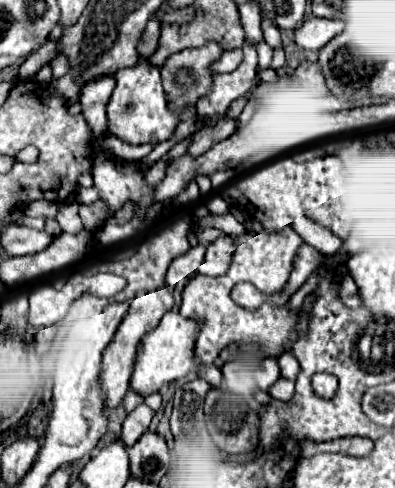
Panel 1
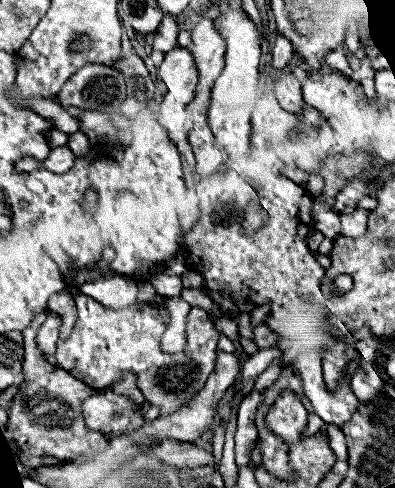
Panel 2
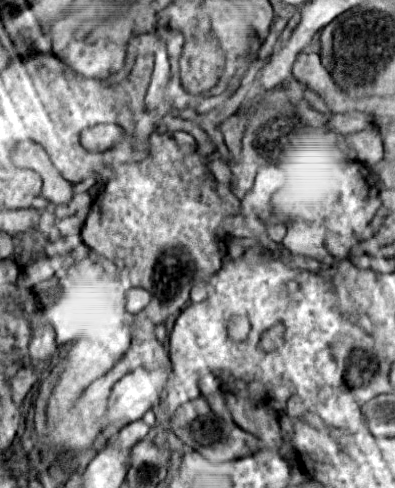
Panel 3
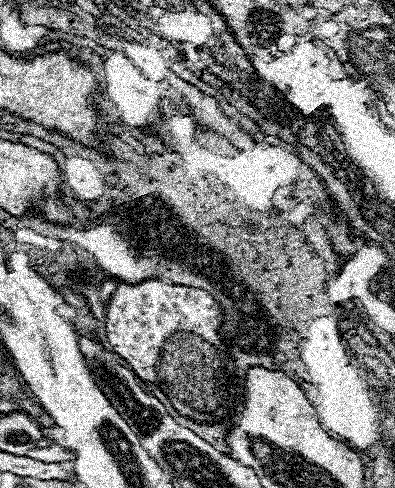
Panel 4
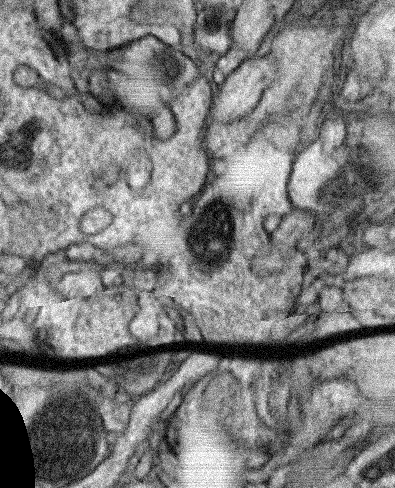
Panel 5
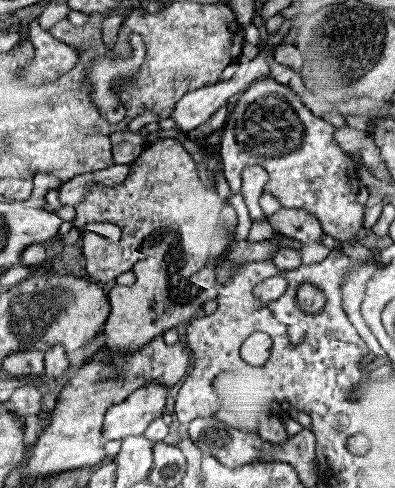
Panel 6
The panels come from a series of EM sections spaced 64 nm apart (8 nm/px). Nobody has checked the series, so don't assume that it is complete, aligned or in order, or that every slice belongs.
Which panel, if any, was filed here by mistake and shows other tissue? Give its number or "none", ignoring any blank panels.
4

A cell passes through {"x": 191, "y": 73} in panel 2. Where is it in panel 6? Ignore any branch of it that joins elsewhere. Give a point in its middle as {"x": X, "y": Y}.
{"x": 147, "y": 403}

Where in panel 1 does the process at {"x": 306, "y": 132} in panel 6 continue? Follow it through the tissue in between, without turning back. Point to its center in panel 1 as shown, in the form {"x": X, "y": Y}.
{"x": 305, "y": 203}

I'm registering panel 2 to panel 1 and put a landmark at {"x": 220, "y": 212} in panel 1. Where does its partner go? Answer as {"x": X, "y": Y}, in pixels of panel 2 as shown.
{"x": 180, "y": 288}

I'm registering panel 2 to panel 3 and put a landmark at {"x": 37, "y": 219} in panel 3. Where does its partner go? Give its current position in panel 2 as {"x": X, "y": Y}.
{"x": 357, "y": 188}

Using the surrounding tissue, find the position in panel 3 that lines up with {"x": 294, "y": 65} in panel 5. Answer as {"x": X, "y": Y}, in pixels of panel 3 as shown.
{"x": 73, "y": 418}

